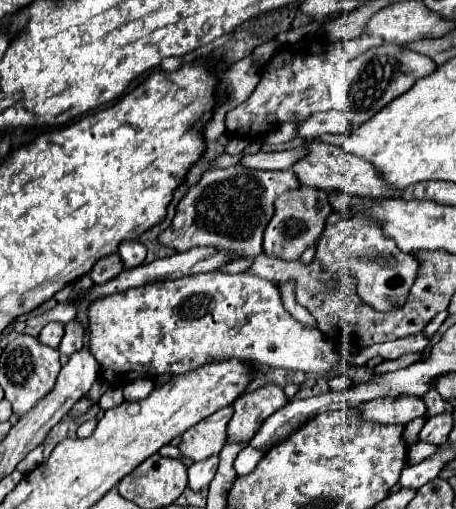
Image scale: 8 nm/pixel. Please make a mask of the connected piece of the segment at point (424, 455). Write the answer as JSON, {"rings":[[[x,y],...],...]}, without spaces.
{"rings":[[[423,441],[409,445],[409,453],[407,453],[409,455],[409,465],[415,465],[415,463],[421,463],[421,461],[429,459],[437,449],[439,449],[437,445],[423,443]]]}

